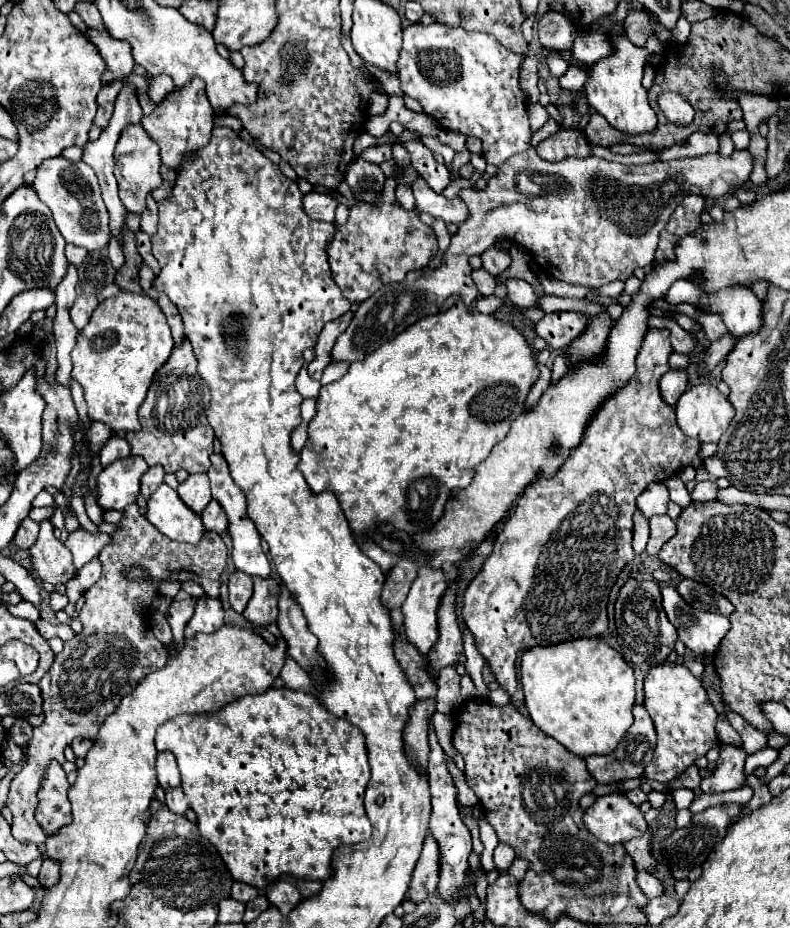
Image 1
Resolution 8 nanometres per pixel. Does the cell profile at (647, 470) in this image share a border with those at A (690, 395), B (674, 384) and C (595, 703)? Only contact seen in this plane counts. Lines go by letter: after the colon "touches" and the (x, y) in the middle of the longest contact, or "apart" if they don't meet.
A: touches (682, 430)
B: touches (659, 390)
C: touches (561, 642)

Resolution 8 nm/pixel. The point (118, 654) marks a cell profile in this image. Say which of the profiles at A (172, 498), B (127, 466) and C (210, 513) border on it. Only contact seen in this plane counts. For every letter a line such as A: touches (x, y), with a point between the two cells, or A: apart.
A: touches (172, 539)
B: touches (128, 505)
C: touches (213, 531)

